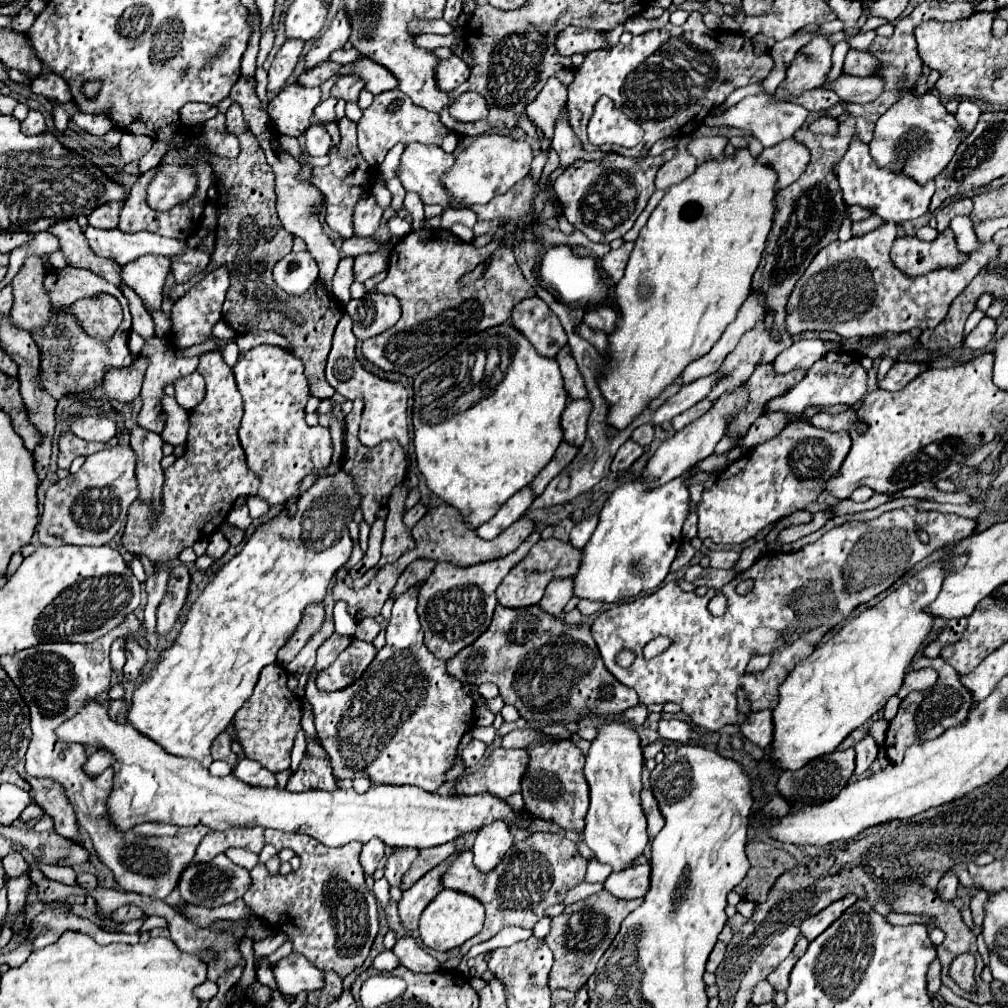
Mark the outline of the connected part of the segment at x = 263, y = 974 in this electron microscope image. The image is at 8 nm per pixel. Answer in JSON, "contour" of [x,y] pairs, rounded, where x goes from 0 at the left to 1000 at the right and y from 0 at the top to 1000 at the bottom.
{"contour":[[[259,948],[257,950],[257,960],[255,960],[255,972],[263,978],[267,978],[269,982],[275,982],[275,976],[273,976],[273,970],[271,970],[271,964],[269,964],[269,956],[265,952],[265,948]]]}

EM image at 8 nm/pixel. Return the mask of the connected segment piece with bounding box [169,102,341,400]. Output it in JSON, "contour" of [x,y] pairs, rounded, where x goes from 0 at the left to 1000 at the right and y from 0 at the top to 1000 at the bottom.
{"contour":[[[233,101],[229,103],[229,107],[223,113],[223,123],[225,123],[225,131],[231,133],[231,135],[235,135],[235,139],[237,139],[237,147],[239,147],[237,149],[237,155],[233,159],[221,159],[217,155],[205,155],[205,151],[201,151],[201,157],[205,157],[209,161],[209,165],[211,165],[211,171],[213,171],[213,177],[215,177],[213,183],[217,187],[217,198],[215,198],[215,204],[217,204],[217,222],[213,226],[213,232],[215,232],[213,252],[209,254],[209,260],[207,260],[207,264],[201,270],[198,270],[185,281],[176,281],[176,284],[168,290],[168,294],[170,294],[173,300],[176,299],[207,272],[207,270],[217,266],[217,264],[225,264],[227,270],[229,270],[229,284],[225,288],[225,296],[223,296],[223,302],[221,302],[221,317],[235,331],[249,329],[249,327],[271,327],[271,329],[279,331],[281,335],[285,335],[287,341],[289,341],[291,351],[295,355],[299,355],[299,359],[303,363],[303,373],[305,373],[309,391],[314,393],[314,395],[318,395],[318,397],[320,395],[328,395],[332,391],[332,387],[322,377],[322,361],[324,361],[324,353],[326,353],[326,347],[328,347],[330,327],[332,327],[338,312],[332,306],[332,298],[324,294],[322,284],[318,282],[317,278],[314,278],[311,282],[311,286],[307,286],[301,294],[283,292],[281,288],[277,288],[271,282],[269,268],[271,268],[271,264],[273,264],[275,258],[279,258],[285,250],[289,250],[291,232],[285,230],[281,226],[281,222],[277,222],[277,216],[275,216],[275,210],[273,210],[273,198],[275,198],[275,194],[273,194],[273,188],[271,188],[271,171],[269,171],[269,165],[263,161],[263,153],[261,153],[257,141],[247,131],[247,127],[245,127],[245,123],[241,119],[241,113],[239,113],[237,103],[233,103]]]}

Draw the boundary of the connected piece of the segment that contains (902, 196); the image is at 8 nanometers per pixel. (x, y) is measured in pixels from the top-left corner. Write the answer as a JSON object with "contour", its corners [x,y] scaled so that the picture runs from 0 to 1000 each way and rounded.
{"contour":[[[848,133],[844,137],[840,153],[832,161],[832,167],[828,165],[828,173],[832,177],[838,202],[852,202],[856,206],[864,206],[876,218],[882,218],[888,222],[894,222],[898,218],[912,216],[914,212],[918,212],[922,208],[922,200],[928,190],[926,181],[912,185],[912,183],[908,183],[908,179],[904,179],[896,173],[888,173],[880,167],[870,167],[870,163],[862,155],[862,145],[852,139],[852,133]]]}

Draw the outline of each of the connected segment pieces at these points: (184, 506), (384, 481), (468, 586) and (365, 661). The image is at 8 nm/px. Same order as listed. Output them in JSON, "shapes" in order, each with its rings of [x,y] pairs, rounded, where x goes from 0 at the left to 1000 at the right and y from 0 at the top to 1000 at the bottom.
{"shapes":[[[[209,347],[197,353],[195,369],[203,375],[205,389],[203,395],[188,409],[189,425],[184,440],[186,448],[164,466],[162,508],[156,520],[150,520],[150,504],[144,498],[132,498],[120,534],[126,548],[146,552],[154,560],[174,556],[180,544],[191,542],[191,538],[197,534],[205,534],[217,526],[229,508],[233,494],[253,492],[257,484],[257,474],[245,464],[243,450],[235,435],[241,401],[233,381],[231,365],[223,361],[219,347]]],[[[358,397],[350,399],[350,407],[342,413],[344,419],[344,448],[340,452],[338,462],[354,472],[354,482],[358,484],[358,506],[362,512],[362,518],[366,522],[370,522],[370,518],[374,516],[374,508],[386,500],[388,488],[394,480],[402,478],[402,470],[404,470],[403,451],[398,444],[398,440],[394,437],[382,437],[370,444],[364,444],[360,440],[356,440],[354,429],[356,429],[356,417],[359,414],[361,400]]],[[[529,528],[511,548],[497,552],[495,556],[483,556],[479,560],[469,560],[465,563],[455,563],[453,560],[434,560],[432,573],[424,573],[422,581],[416,587],[414,609],[418,613],[418,623],[422,627],[422,639],[428,649],[436,655],[443,655],[451,651],[457,643],[465,641],[473,635],[483,621],[487,619],[489,605],[493,601],[491,585],[499,577],[499,573],[507,567],[507,563],[523,552],[527,542],[537,534],[535,528]]],[[[350,633],[348,639],[334,651],[334,655],[314,669],[314,683],[316,685],[338,685],[350,679],[368,659],[372,649],[374,645],[370,639]]]]}

